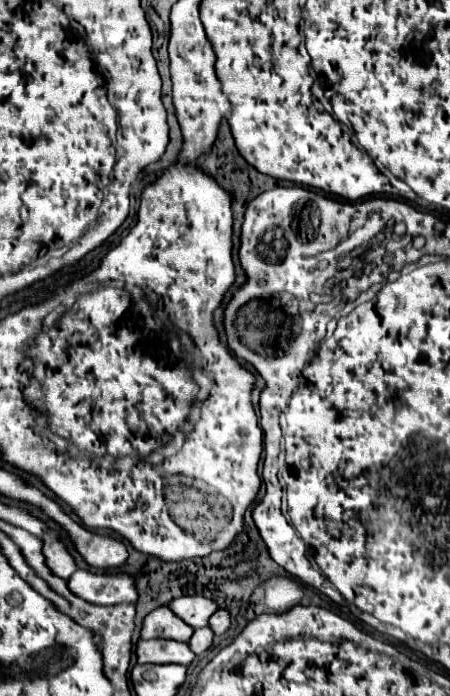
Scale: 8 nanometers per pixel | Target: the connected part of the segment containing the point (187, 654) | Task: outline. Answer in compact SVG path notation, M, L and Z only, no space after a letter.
M139 640L137 648L137 664L181 664L187 666L195 654L189 650L185 642L175 640Z

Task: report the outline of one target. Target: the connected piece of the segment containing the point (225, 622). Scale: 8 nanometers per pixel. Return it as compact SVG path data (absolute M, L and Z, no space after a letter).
M219 608L219 610L211 616L211 620L209 620L209 626L213 628L213 634L217 634L217 636L221 636L221 634L229 628L229 624L231 624L229 612L223 610L223 608Z

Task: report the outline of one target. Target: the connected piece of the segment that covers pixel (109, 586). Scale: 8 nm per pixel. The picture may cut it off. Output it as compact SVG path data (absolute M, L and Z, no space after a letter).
M77 570L67 580L67 588L81 600L97 606L137 602L135 582L127 574L95 574L89 570Z

